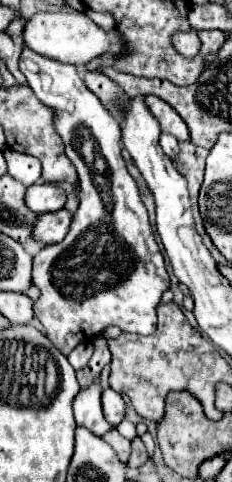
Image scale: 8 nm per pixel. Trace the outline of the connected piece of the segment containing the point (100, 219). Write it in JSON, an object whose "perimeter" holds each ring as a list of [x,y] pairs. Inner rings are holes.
{"perimeter":[[[23,46],[19,68],[35,96],[57,110],[55,130],[63,138],[69,160],[79,170],[81,184],[81,204],[73,214],[67,236],[59,244],[45,246],[33,258],[33,284],[41,290],[35,316],[63,356],[69,356],[75,346],[99,336],[109,326],[119,326],[123,332],[151,334],[155,330],[155,308],[169,288],[169,274],[139,188],[121,156],[119,122],[85,86],[75,66],[53,62]],[[109,266],[127,268],[125,276],[111,286]]]}

